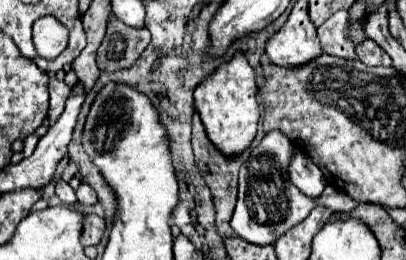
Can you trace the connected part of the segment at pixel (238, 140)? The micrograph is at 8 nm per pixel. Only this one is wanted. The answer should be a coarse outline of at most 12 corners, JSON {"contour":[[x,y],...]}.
{"contour":[[243,54],[197,86],[195,110],[223,156],[251,146],[261,114]]}

